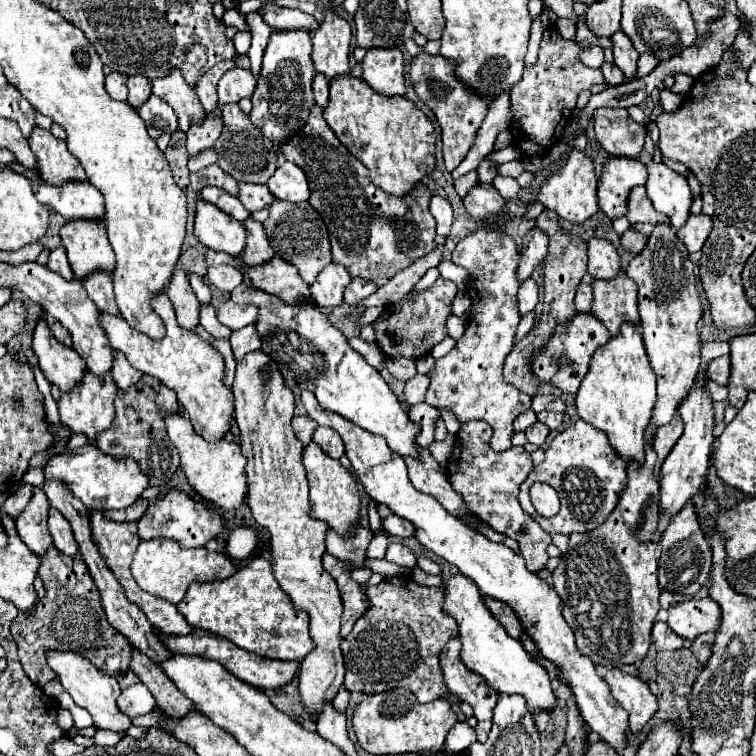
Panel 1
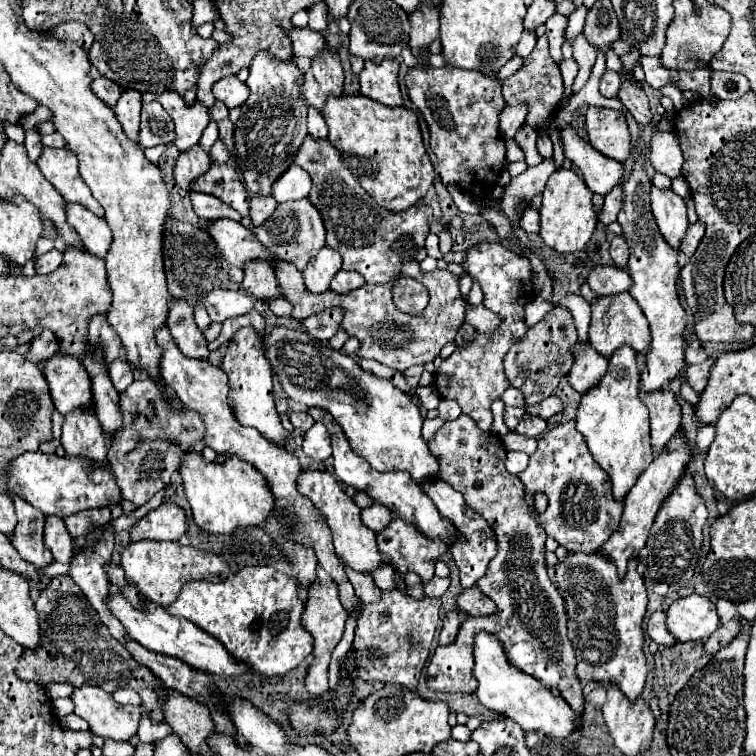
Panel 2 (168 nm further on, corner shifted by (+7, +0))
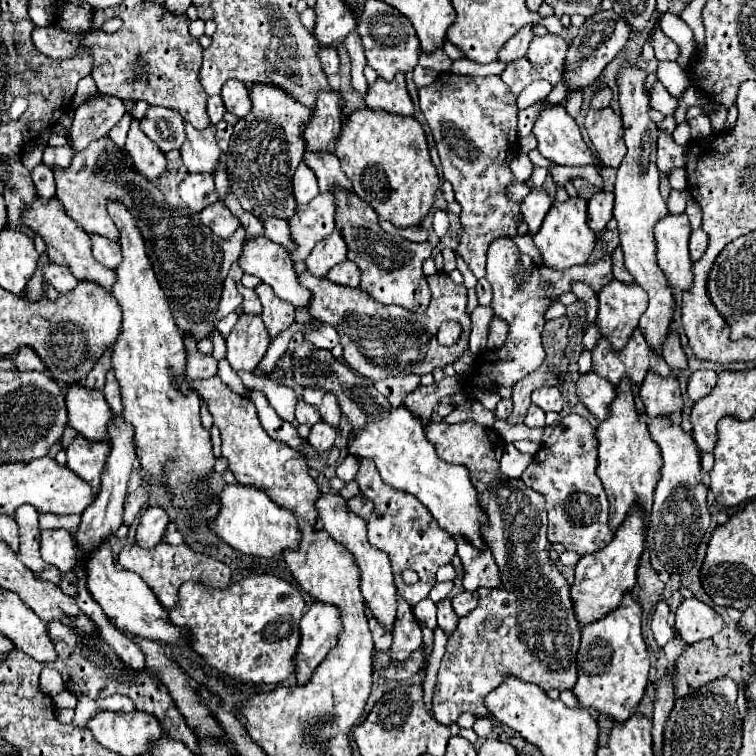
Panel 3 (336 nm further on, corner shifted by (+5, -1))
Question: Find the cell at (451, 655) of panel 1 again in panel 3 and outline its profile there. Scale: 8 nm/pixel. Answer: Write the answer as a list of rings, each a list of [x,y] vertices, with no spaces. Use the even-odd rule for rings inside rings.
[[[442,599],[436,603],[438,607],[438,627],[442,627],[446,631],[446,635],[450,635],[458,623],[458,615],[454,613],[450,599]]]

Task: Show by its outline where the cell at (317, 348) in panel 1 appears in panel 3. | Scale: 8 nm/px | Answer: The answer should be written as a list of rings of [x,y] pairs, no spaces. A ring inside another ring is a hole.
[[[302,343],[292,357],[292,365],[294,381],[300,387],[330,389],[330,393],[338,397],[342,413],[350,419],[352,429],[356,429],[356,437],[350,441],[352,455],[374,459],[382,481],[398,491],[414,495],[450,537],[462,535],[474,547],[484,547],[482,525],[488,517],[478,505],[478,493],[470,483],[468,469],[462,465],[450,465],[436,455],[434,445],[426,439],[416,415],[412,415],[404,405],[392,409],[388,399],[374,391],[370,381],[356,375],[348,365],[336,361],[330,351]]]

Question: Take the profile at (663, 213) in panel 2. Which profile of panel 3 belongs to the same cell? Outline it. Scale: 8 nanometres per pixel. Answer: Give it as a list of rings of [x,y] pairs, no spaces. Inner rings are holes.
[[[686,213],[668,215],[658,221],[656,245],[658,245],[658,265],[666,273],[670,289],[686,291],[694,283],[692,261],[688,255],[688,237],[690,237],[690,221]]]

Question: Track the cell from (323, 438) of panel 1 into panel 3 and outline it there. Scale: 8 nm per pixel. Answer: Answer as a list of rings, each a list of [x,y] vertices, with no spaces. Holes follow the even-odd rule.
[[[324,421],[316,423],[308,435],[308,445],[316,451],[316,453],[324,453],[334,445],[336,439],[336,429],[332,425],[326,425]]]

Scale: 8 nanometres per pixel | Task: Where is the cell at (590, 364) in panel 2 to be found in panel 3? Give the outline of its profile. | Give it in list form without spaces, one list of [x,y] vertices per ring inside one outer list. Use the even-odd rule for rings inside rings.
[[[596,373],[580,375],[576,383],[576,395],[580,403],[600,421],[610,415],[610,401],[614,401],[614,387],[610,381],[598,377]]]

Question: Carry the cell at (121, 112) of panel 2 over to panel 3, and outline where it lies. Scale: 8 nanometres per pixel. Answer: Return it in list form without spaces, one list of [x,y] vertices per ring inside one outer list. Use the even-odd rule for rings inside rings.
[[[132,119],[128,137],[126,137],[126,151],[130,153],[134,167],[138,173],[142,173],[146,179],[156,181],[160,179],[160,175],[166,171],[168,167],[168,159],[164,157],[164,153],[140,131],[138,127],[140,123],[136,119]]]

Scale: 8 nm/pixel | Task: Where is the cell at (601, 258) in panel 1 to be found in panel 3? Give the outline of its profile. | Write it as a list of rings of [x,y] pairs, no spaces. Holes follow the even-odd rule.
[[[610,281],[600,293],[598,293],[598,301],[600,301],[600,309],[598,309],[598,317],[596,317],[596,327],[600,331],[602,337],[606,337],[612,345],[614,351],[622,351],[626,341],[632,337],[634,329],[638,327],[638,319],[646,309],[646,293],[642,287],[638,287],[636,283],[620,283],[620,281]]]

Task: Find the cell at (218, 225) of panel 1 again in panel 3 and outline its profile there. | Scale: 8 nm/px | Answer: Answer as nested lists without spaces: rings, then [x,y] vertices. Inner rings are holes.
[[[256,237],[252,241],[246,241],[242,247],[242,255],[240,255],[238,263],[240,263],[244,273],[256,275],[262,283],[270,285],[280,299],[292,303],[294,307],[308,307],[312,293],[300,285],[298,273],[294,271],[294,263],[292,263],[290,255],[286,253],[286,259],[284,259],[284,247],[282,245],[276,245],[266,237]]]

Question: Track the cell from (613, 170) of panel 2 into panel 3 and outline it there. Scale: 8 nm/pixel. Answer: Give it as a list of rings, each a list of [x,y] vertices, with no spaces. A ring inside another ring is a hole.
[[[546,105],[534,121],[532,135],[538,141],[542,157],[556,165],[592,165],[592,151],[586,147],[576,121],[566,113],[564,105]]]

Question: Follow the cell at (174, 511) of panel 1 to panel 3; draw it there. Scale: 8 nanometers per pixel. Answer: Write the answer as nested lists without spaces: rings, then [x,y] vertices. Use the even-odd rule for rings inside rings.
[[[148,507],[142,511],[136,527],[136,543],[144,549],[152,549],[162,541],[164,529],[168,525],[168,515],[160,507]]]

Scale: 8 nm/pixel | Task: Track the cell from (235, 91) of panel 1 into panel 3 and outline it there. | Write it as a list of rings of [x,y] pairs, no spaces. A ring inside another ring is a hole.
[[[234,79],[226,81],[226,85],[222,87],[222,99],[224,99],[226,111],[236,117],[244,117],[250,111],[248,89],[240,81],[234,81]]]

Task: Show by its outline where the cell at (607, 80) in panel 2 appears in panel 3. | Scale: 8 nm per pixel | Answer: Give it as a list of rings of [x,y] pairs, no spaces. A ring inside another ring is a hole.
[[[602,87],[590,101],[590,107],[592,109],[604,109],[610,105],[610,99],[612,99],[612,91],[608,87]]]

